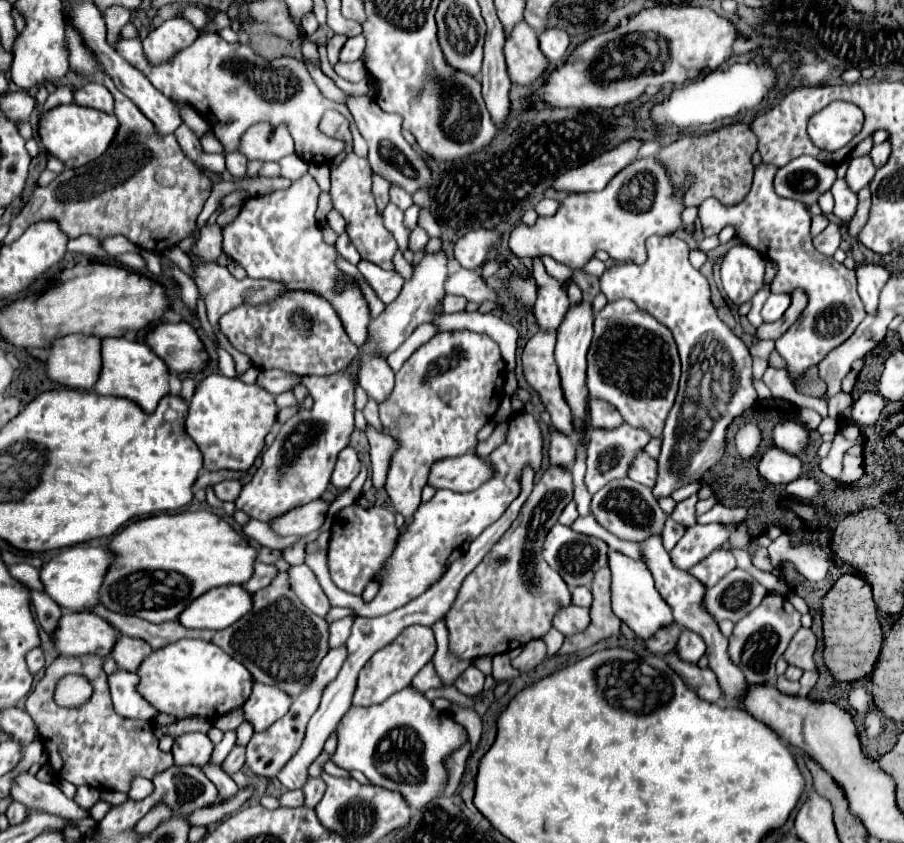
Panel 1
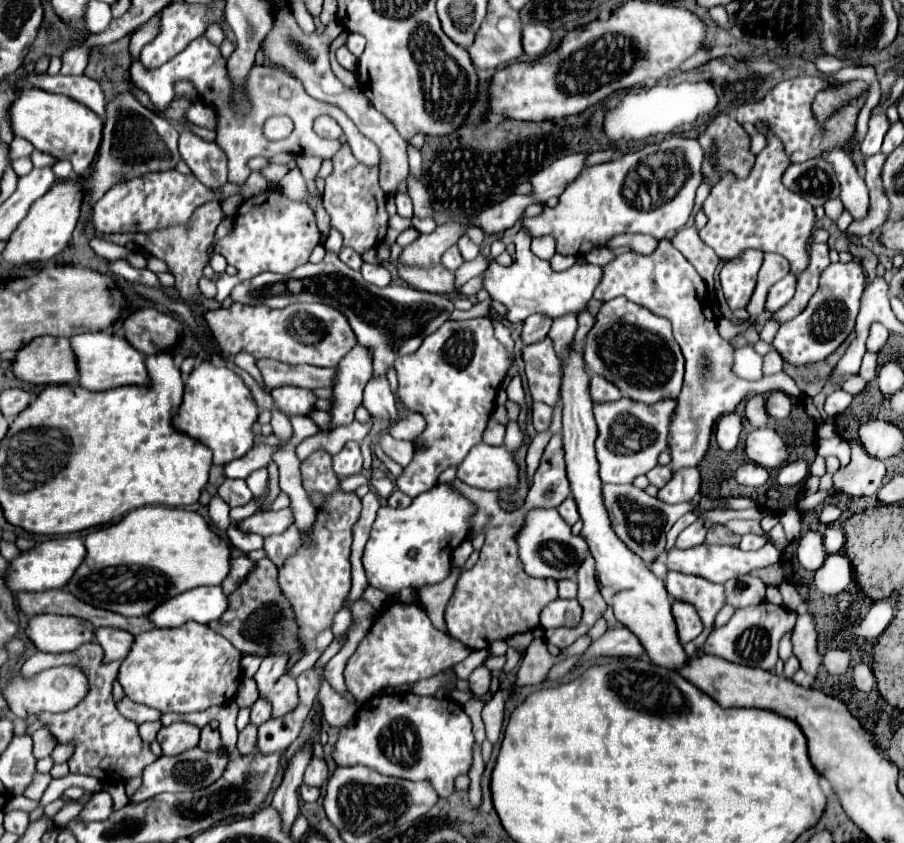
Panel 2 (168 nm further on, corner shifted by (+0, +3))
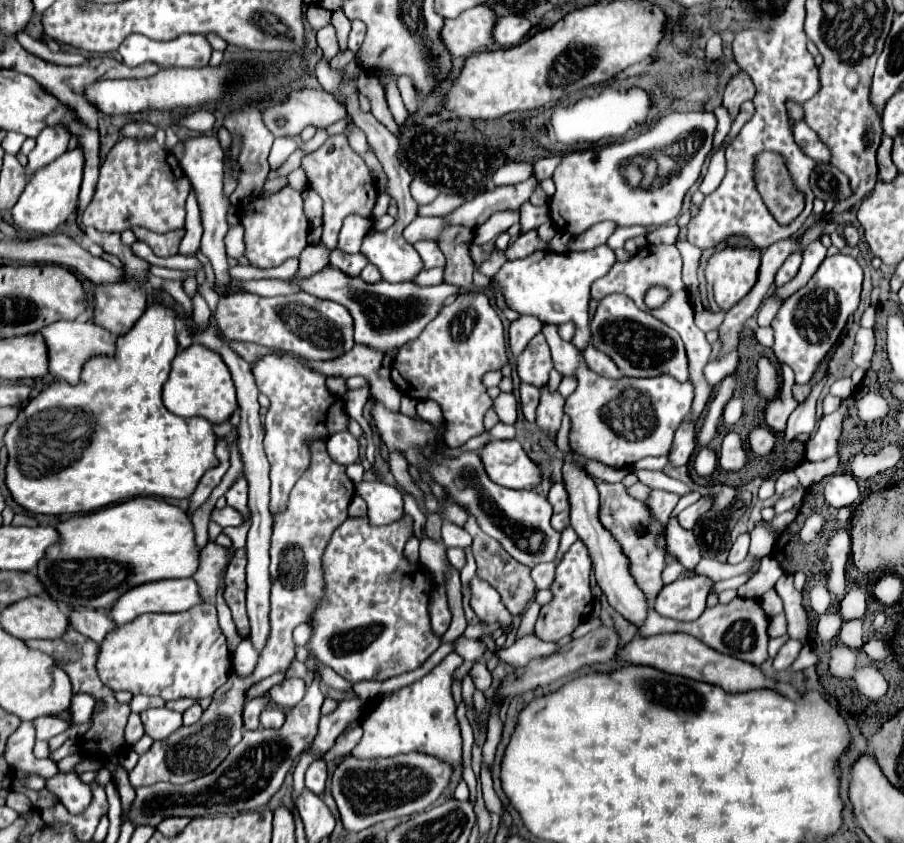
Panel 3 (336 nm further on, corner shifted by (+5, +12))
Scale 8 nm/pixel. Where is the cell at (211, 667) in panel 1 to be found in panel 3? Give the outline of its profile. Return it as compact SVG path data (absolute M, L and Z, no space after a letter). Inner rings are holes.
M203 602L177 614L143 614L125 626L117 626L101 644L97 670L111 690L159 696L165 702L177 698L209 698L231 672L231 652L217 624L217 610Z

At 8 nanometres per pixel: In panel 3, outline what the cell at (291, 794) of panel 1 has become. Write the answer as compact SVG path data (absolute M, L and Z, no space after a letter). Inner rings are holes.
M315 760L309 764L307 772L305 772L305 786L315 792L315 794L321 794L323 788L325 788L325 782L327 782L327 768L325 768L325 762L323 760Z

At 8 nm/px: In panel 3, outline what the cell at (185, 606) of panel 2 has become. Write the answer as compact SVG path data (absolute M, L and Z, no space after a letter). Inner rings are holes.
M193 578L187 580L157 580L155 584L141 584L125 592L111 608L111 618L123 626L147 612L185 612L201 604L199 586Z

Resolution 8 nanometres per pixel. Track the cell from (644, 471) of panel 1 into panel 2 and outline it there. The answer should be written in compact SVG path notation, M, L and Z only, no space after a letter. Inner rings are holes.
M656 465L656 469L650 469L648 473L646 473L646 477L648 477L648 481L650 481L650 485L654 485L654 487L664 487L666 483L668 483L668 477L670 477L670 467L662 467L662 465Z

